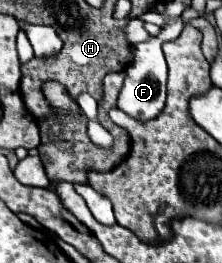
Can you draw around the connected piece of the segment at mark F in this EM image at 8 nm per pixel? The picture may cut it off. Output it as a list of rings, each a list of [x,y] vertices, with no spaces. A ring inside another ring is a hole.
[[[181,17],[169,19],[165,25],[161,25],[161,31],[157,35],[151,35],[149,41],[145,43],[137,43],[131,47],[133,53],[133,61],[125,67],[125,81],[119,93],[119,101],[117,107],[125,109],[127,115],[131,115],[133,119],[139,121],[149,121],[155,119],[155,115],[159,115],[159,111],[163,111],[165,107],[165,85],[167,85],[167,65],[165,65],[165,57],[163,57],[163,45],[167,41],[173,41],[181,35],[183,29],[183,21]]]

